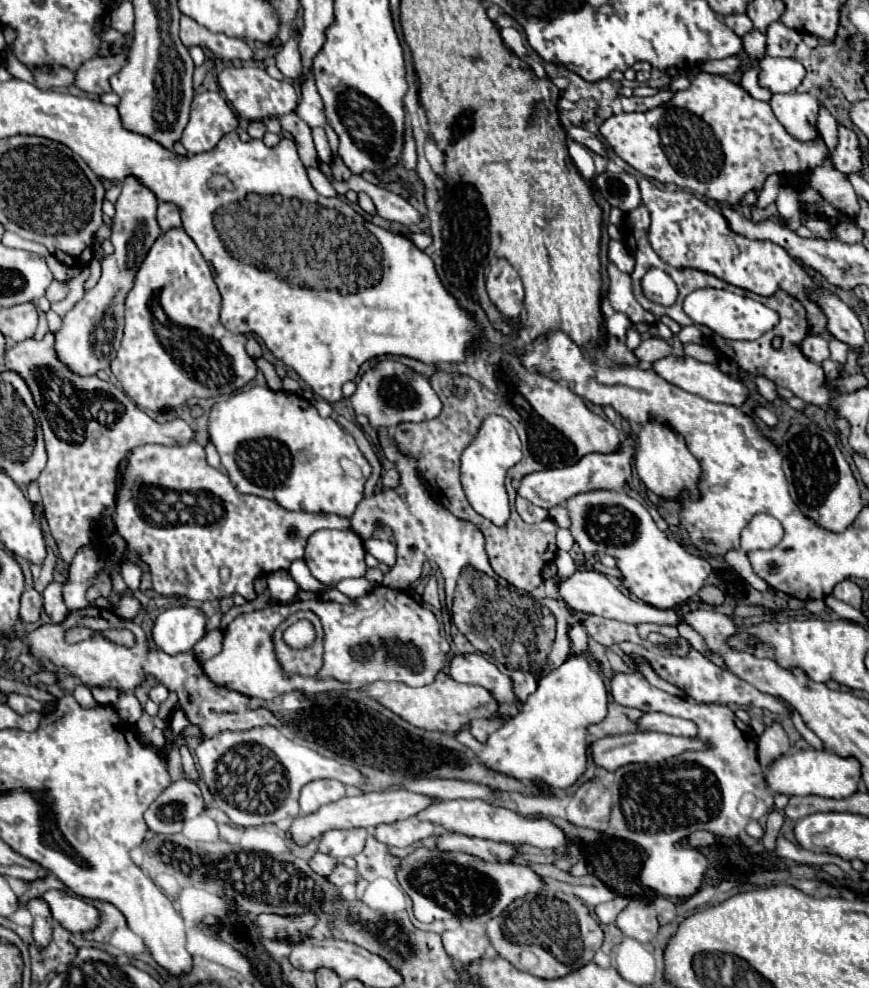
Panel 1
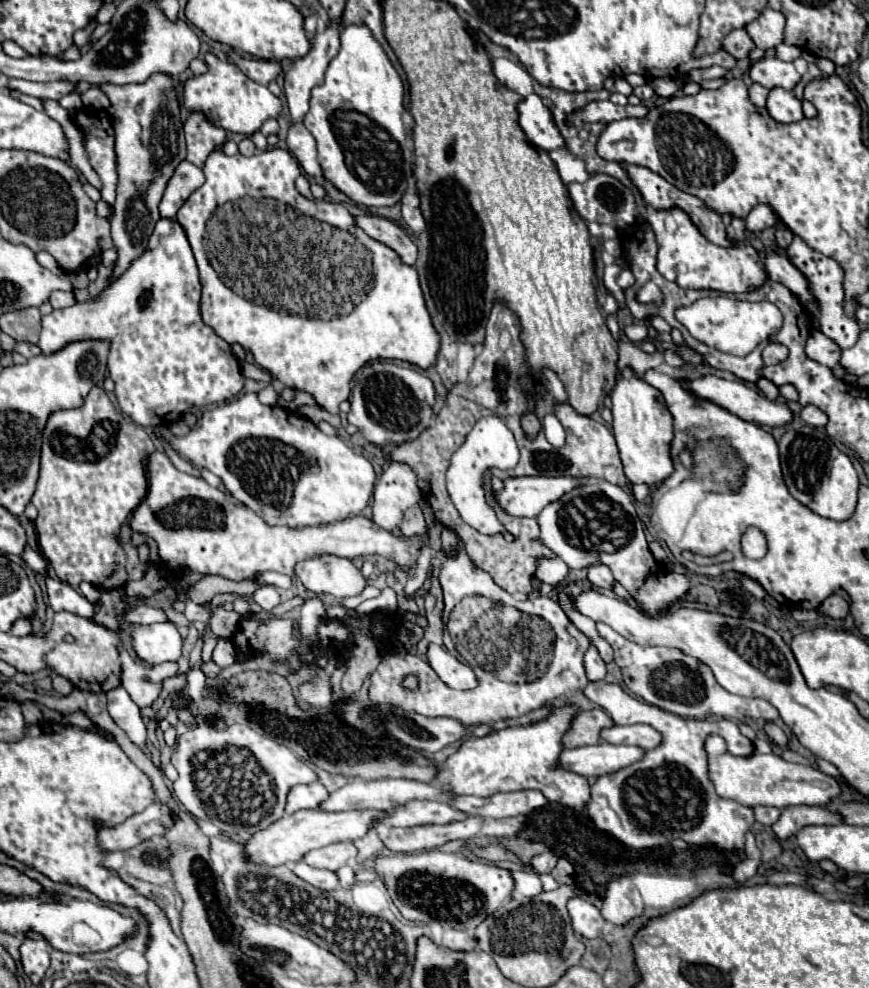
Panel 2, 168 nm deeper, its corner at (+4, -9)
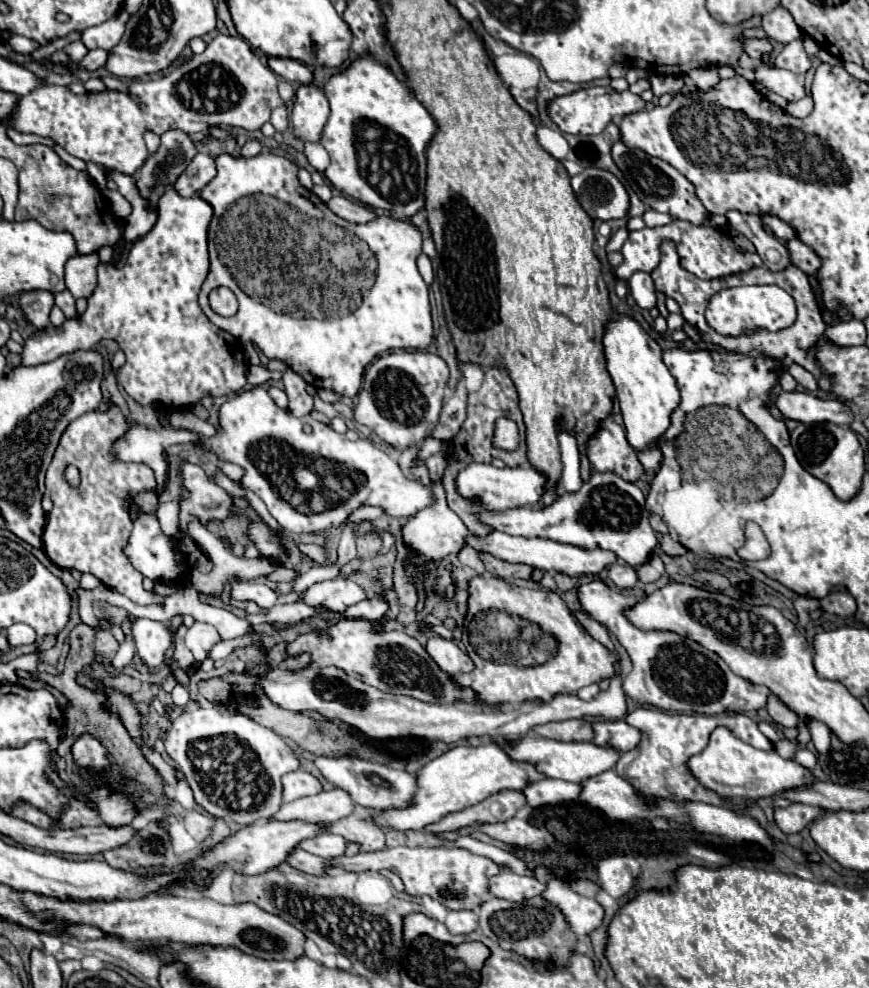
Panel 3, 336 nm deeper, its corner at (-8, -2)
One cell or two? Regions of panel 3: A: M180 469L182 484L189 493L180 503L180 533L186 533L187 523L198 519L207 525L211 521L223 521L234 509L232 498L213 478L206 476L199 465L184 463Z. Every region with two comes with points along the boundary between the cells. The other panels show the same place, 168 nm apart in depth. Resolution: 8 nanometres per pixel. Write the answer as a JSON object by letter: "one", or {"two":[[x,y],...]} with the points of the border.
{"A":"one"}

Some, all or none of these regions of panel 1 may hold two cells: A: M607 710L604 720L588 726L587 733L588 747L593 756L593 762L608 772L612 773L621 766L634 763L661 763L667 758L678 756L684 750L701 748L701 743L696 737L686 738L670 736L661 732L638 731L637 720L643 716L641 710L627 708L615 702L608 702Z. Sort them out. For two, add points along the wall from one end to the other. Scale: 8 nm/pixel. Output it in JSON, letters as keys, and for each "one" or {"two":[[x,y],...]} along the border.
{"A":{"two":[[637,731],[631,730],[625,733],[589,738]]}}

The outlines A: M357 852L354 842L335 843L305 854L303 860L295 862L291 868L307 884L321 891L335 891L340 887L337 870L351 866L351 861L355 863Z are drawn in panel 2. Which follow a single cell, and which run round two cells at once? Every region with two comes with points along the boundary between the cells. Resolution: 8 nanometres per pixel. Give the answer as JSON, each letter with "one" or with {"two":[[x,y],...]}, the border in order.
{"A":{"two":[[303,860],[310,866],[326,868],[335,872]]}}

